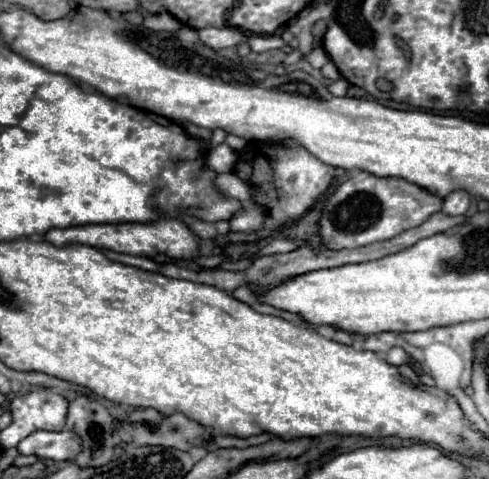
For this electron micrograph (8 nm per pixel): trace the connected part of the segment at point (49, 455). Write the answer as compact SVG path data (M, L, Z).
M36 431L18 443L20 455L36 455L52 461L72 461L80 453L80 437L72 431Z

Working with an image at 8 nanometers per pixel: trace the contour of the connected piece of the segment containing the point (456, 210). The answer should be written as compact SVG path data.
M454 191L444 199L442 211L446 215L464 215L470 207L470 201L472 201L472 195L468 191Z

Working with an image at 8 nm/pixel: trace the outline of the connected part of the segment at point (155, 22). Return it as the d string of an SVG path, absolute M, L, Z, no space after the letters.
M161 13L159 15L148 15L145 17L143 25L154 32L167 29L172 29L172 32L174 32L180 29L183 24L169 13Z

